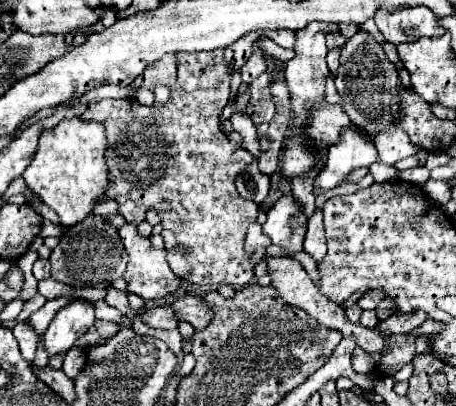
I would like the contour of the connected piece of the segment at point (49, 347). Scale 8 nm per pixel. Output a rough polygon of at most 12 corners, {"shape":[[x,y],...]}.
{"shape":[[72,301],[42,335],[48,357],[72,349],[94,307]]}

